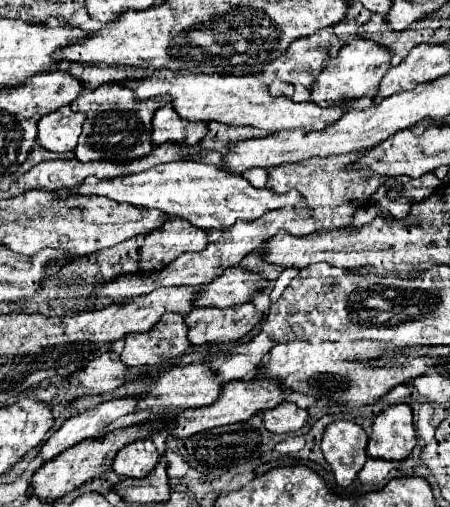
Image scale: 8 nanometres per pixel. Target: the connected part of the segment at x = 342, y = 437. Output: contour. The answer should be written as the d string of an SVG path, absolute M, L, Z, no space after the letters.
M354 421L330 423L322 437L322 453L330 463L338 485L348 487L366 463L366 431Z

